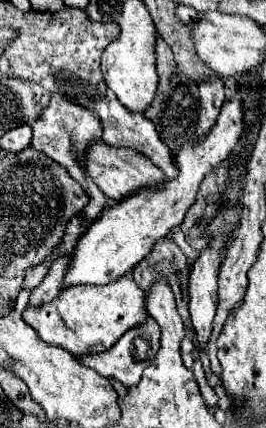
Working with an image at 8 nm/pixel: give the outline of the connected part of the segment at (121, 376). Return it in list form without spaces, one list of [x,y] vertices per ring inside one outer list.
[[[149,316],[147,322],[143,326],[137,326],[129,332],[125,332],[117,344],[113,348],[109,348],[107,352],[101,352],[101,354],[85,354],[85,356],[79,356],[79,362],[87,368],[93,368],[95,372],[99,372],[101,376],[105,378],[113,378],[113,380],[119,380],[123,386],[131,388],[135,384],[139,384],[141,380],[141,374],[143,370],[153,362],[155,354],[157,354],[157,348],[159,348],[159,338],[161,338],[161,330],[157,328],[157,322]]]

